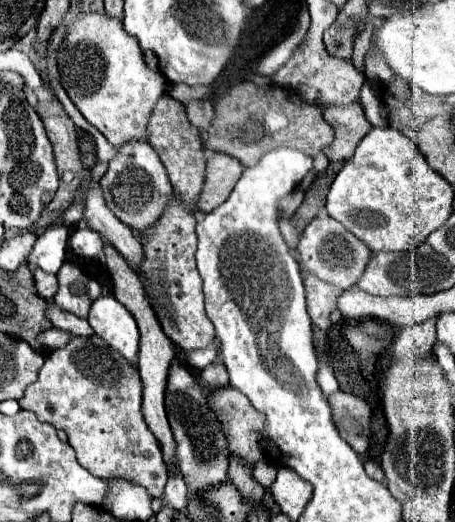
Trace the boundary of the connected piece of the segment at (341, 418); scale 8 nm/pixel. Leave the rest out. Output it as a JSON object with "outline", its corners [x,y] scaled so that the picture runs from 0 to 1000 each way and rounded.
{"outline":[[[734,751],[721,759],[730,801],[752,831],[752,839],[787,866],[800,870],[809,862],[813,843],[813,778],[778,755]]]}

